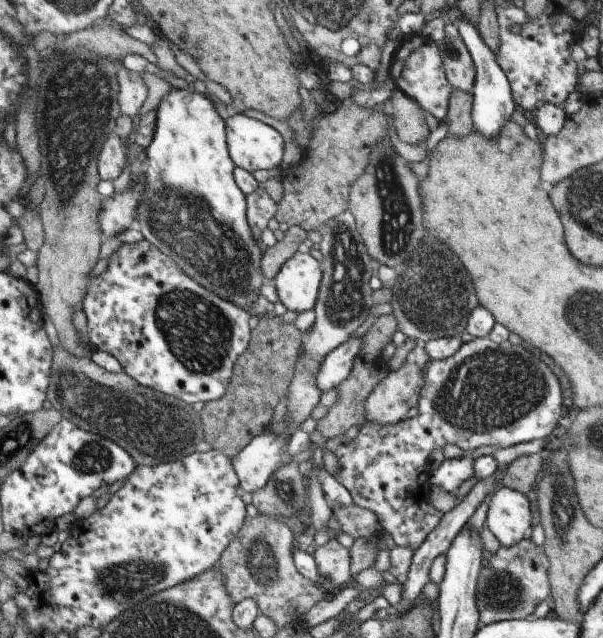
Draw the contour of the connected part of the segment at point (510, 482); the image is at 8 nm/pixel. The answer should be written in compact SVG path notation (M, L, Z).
M537 453L517 457L507 466L505 476L501 478L501 486L520 491L521 494L529 494L543 465L544 458L539 458Z

